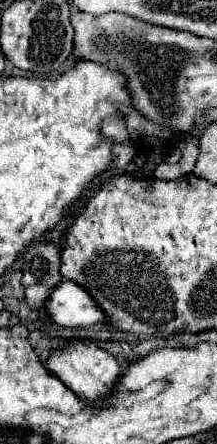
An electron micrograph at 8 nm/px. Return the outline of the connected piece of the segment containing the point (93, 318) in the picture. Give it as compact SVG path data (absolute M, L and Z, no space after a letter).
M61 280L47 300L47 312L59 326L89 328L107 322L107 314L99 310L99 304L91 300L85 288L79 288L73 280Z

